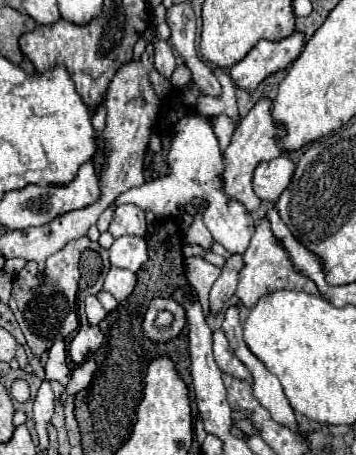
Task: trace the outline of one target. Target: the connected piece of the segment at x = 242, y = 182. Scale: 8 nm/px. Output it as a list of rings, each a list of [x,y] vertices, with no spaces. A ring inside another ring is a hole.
[[[263,97],[255,103],[255,107],[239,121],[237,129],[235,129],[235,135],[233,135],[233,141],[231,145],[225,149],[225,173],[223,173],[223,189],[225,193],[231,197],[231,199],[237,199],[241,203],[245,203],[247,211],[255,211],[259,205],[261,205],[261,199],[253,193],[253,169],[261,163],[261,161],[271,161],[279,155],[287,155],[285,149],[279,147],[279,141],[285,137],[285,127],[279,125],[273,115],[271,115],[271,99],[269,97]]]

